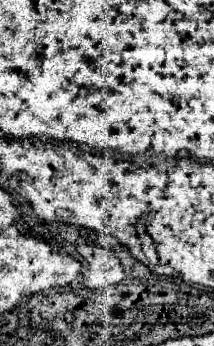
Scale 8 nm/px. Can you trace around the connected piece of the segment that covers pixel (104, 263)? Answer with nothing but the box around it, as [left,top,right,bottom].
[76,245,124,289]

